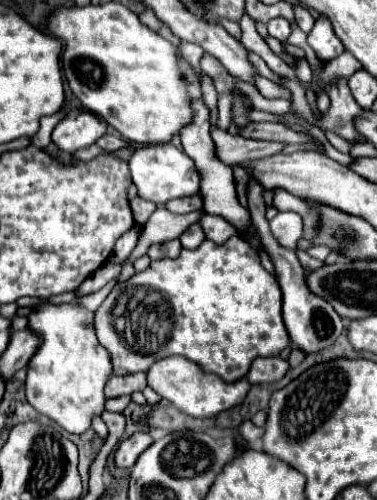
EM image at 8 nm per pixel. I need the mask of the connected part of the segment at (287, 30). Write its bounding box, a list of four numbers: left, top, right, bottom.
[267,18,291,42]

